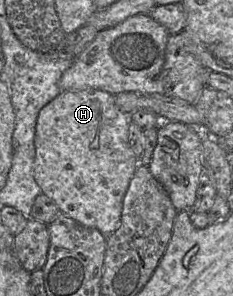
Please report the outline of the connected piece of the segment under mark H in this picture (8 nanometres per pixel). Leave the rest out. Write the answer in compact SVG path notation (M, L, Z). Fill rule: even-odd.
M81 90L81 91L61 91L59 95L48 103L39 112L36 121L35 130L35 160L33 167L34 179L41 188L42 193L49 197L58 207L60 212L67 217L75 220L79 224L87 228L95 228L99 230L106 238L113 234L121 225L121 216L123 209L123 199L128 190L131 179L140 164L130 145L129 145L129 124L130 116L121 112L115 103L115 97L108 92L102 90Z

